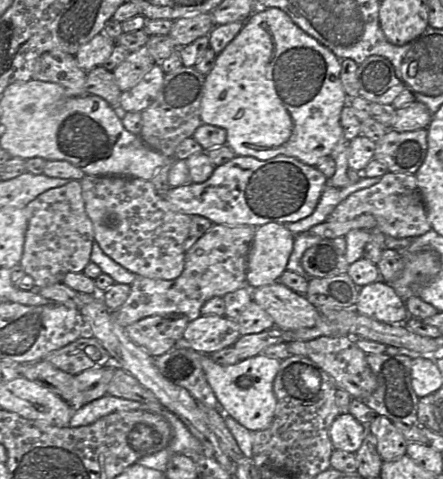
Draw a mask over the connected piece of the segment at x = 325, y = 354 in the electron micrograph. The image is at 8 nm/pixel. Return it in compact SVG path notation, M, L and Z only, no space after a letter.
M321 336L308 341L307 346L309 346L308 359L316 363L332 378L338 388L349 393L353 399L365 400L375 391L376 377L366 361L366 354L357 347L352 337Z

